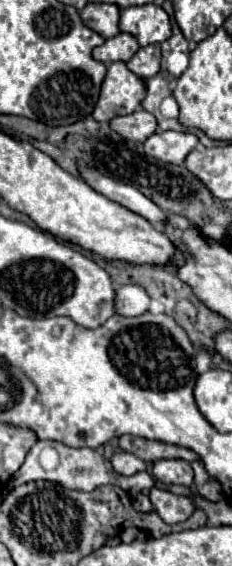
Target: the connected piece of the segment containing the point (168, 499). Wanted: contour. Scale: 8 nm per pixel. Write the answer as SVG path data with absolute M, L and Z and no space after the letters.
M152 488L150 490L150 500L152 500L152 506L154 510L158 512L158 516L166 522L166 524L178 524L178 522L184 522L188 520L196 506L192 502L192 498L188 496L178 496L178 494L172 494L168 490L160 490L160 488Z

